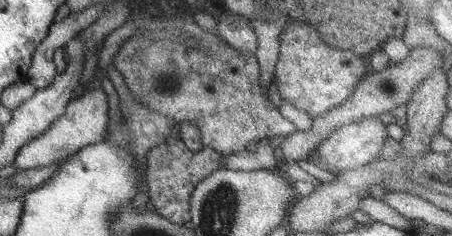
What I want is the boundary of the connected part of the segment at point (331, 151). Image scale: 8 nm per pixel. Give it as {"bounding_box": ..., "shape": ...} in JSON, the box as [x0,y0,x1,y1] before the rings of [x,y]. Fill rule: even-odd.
{"bounding_box":[317,115,388,176],"shape":[[[378,115],[361,118],[337,128],[326,136],[317,146],[319,168],[335,176],[338,172],[357,169],[376,160],[382,150],[384,137],[388,137],[385,126],[377,118]]]}

